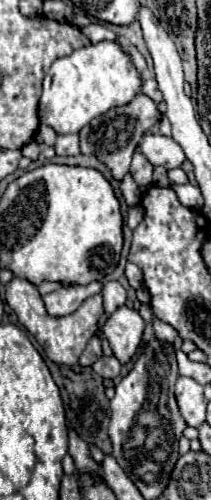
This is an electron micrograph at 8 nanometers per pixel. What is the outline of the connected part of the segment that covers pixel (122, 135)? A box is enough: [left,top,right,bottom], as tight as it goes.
[79,93,163,181]

